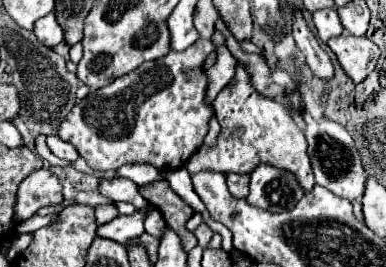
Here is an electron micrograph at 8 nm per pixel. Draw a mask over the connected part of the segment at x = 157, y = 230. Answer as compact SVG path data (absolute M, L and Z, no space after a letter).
M158 209L150 211L148 217L146 217L146 221L144 221L144 227L146 227L146 233L162 239L162 235L164 235L164 231L166 231L166 223L164 223L162 213L158 213Z

